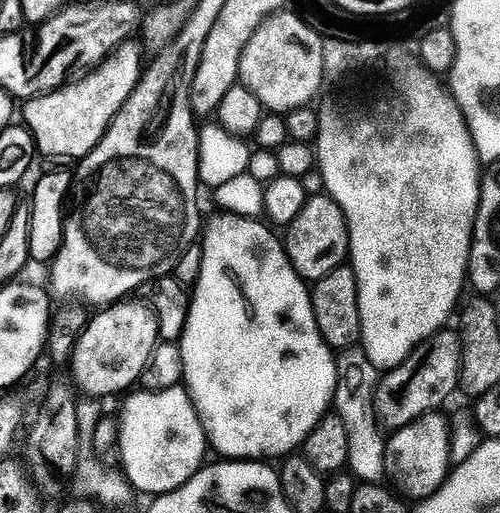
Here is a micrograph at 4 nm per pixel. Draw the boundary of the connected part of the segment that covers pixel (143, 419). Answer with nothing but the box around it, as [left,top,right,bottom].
[117,386,208,497]

